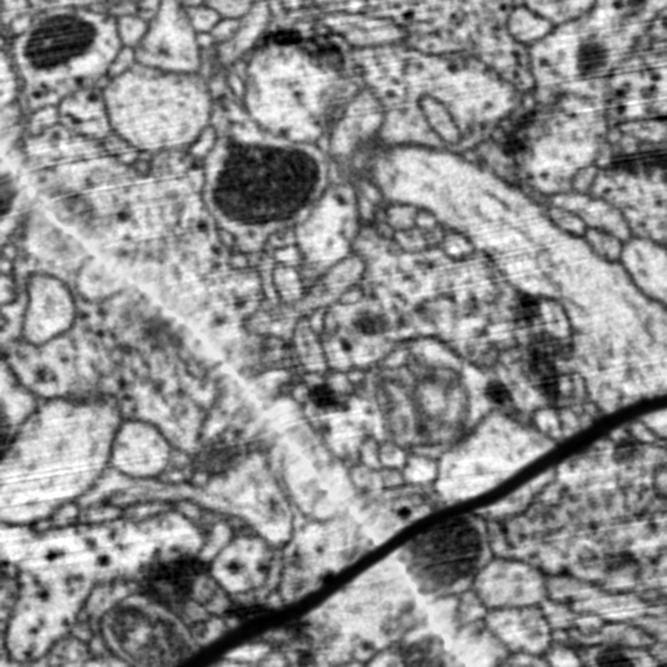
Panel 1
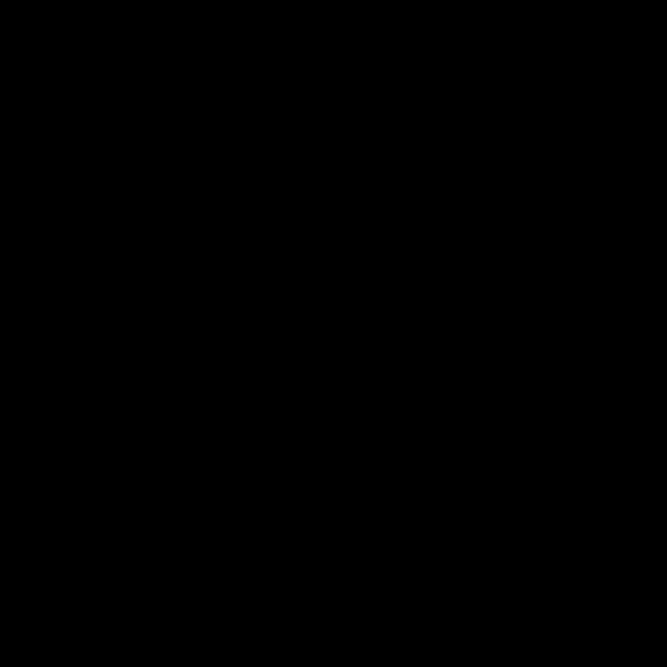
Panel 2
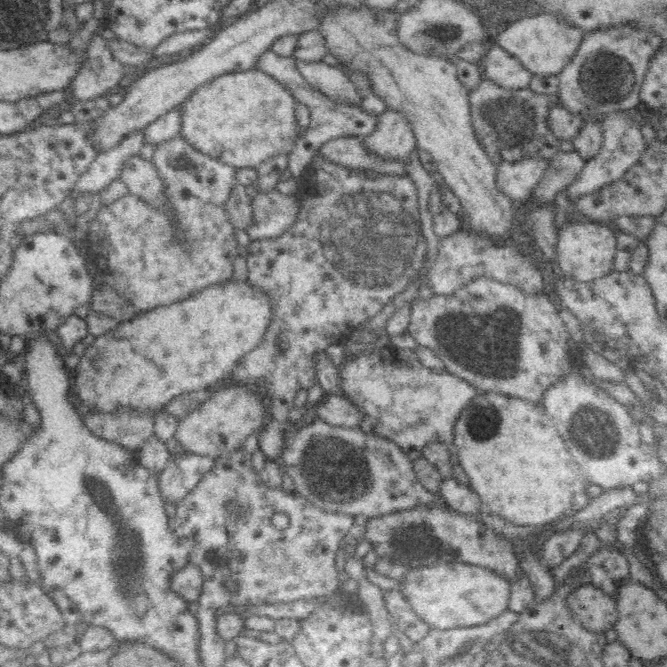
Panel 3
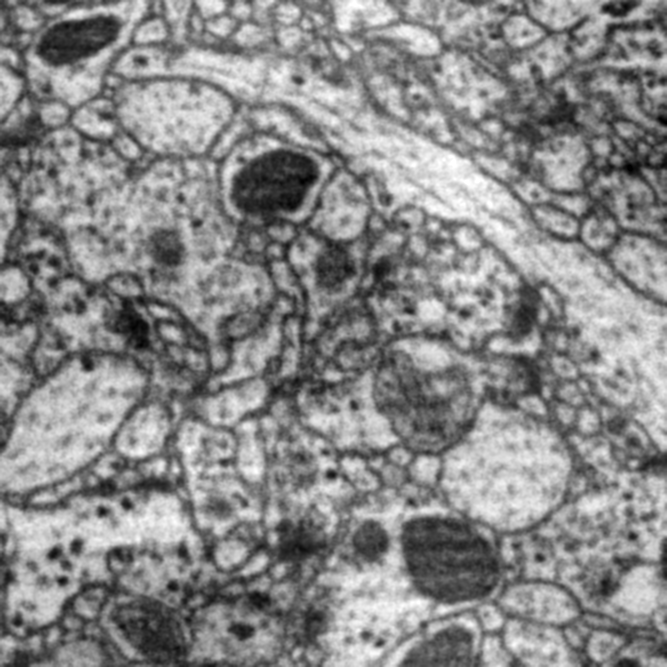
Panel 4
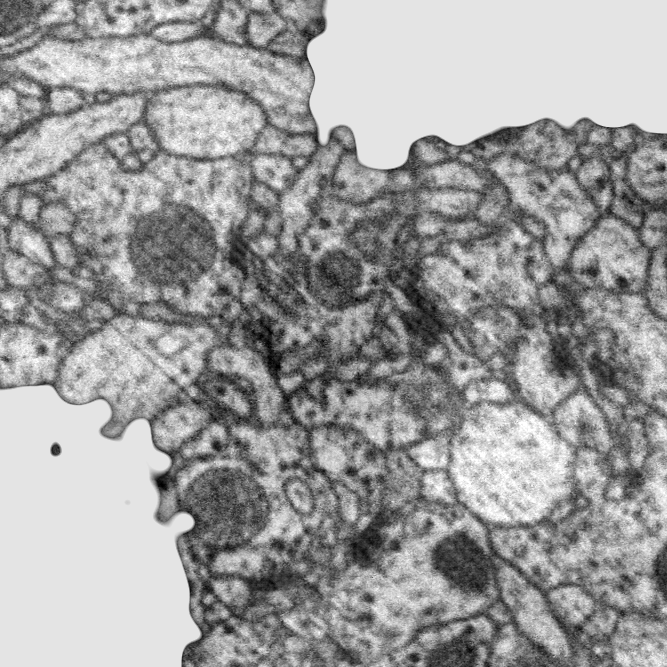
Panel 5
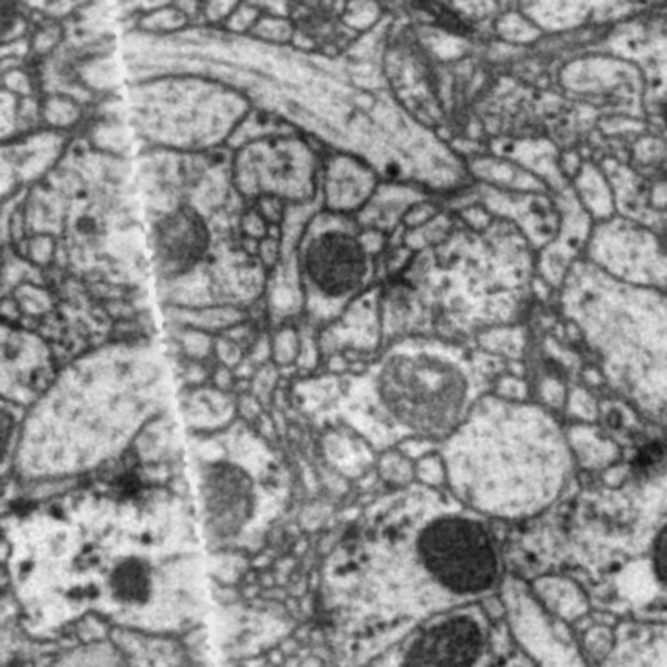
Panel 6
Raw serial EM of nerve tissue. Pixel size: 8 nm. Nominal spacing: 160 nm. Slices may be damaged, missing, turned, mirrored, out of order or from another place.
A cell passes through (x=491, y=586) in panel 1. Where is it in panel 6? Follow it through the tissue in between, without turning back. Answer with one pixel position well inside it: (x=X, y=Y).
(x=562, y=596)

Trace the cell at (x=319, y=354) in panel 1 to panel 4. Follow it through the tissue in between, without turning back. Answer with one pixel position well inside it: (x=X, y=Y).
(x=282, y=272)

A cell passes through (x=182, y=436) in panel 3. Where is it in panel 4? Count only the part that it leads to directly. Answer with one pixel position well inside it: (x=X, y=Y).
(x=143, y=435)

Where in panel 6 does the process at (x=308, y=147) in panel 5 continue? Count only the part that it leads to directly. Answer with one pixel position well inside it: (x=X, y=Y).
(x=258, y=124)

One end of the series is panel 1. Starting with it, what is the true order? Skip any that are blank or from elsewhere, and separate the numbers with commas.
1, 4, 6, 5, 3

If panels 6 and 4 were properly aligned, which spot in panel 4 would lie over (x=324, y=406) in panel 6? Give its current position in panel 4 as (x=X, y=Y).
(x=325, y=415)

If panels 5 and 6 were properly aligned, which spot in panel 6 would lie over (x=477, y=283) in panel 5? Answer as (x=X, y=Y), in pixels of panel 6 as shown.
(x=476, y=274)

